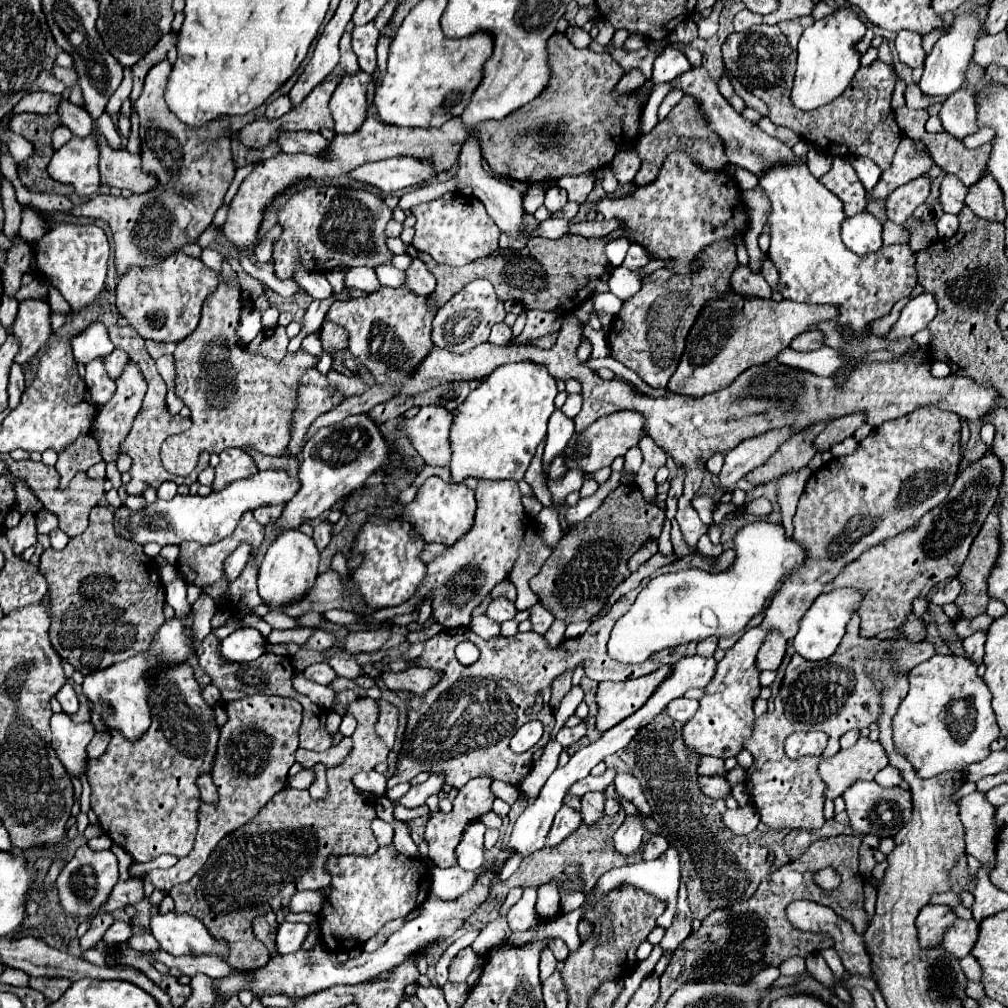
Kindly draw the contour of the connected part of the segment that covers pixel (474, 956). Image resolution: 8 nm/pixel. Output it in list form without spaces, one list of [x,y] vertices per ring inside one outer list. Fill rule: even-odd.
[[[465,947],[463,951],[459,951],[449,965],[449,981],[465,983],[467,977],[475,971],[477,961],[479,961],[479,953],[475,953],[471,947]]]

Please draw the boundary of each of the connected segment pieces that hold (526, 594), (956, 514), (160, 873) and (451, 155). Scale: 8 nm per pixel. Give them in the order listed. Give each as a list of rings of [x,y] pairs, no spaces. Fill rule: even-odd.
[[[479,479],[475,499],[477,513],[473,527],[453,545],[453,549],[447,549],[429,563],[427,579],[417,589],[423,597],[433,591],[435,619],[447,629],[467,627],[473,607],[479,605],[503,579],[509,579],[517,587],[517,609],[529,609],[537,601],[529,589],[529,579],[551,555],[551,549],[541,541],[537,529],[533,529],[531,517],[523,509],[521,491],[515,481]]]
[[[989,451],[957,475],[951,493],[941,505],[925,513],[911,529],[867,549],[857,561],[849,563],[833,583],[825,587],[825,591],[831,591],[851,585],[867,591],[867,599],[859,609],[863,637],[875,637],[885,629],[901,627],[911,615],[913,601],[917,597],[927,597],[939,581],[957,577],[973,539],[977,537],[999,495],[1001,483],[1003,465],[999,463],[997,455]]]
[[[261,695],[243,697],[239,701],[225,701],[227,723],[219,729],[219,745],[213,763],[213,781],[219,791],[219,803],[203,803],[199,809],[199,829],[193,851],[179,859],[171,869],[151,869],[143,879],[155,889],[169,893],[171,887],[189,881],[207,861],[217,843],[231,831],[243,827],[275,793],[285,787],[287,773],[295,763],[297,731],[301,725],[301,705],[291,697]]]
[[[367,117],[367,121],[355,133],[337,135],[333,141],[329,141],[327,149],[319,155],[279,153],[277,157],[261,161],[259,167],[251,175],[245,177],[237,195],[233,197],[227,221],[223,225],[223,233],[235,251],[249,251],[259,243],[259,229],[261,229],[261,221],[263,221],[267,207],[273,203],[275,197],[285,193],[291,185],[303,179],[313,179],[313,181],[335,179],[363,163],[391,159],[391,157],[419,157],[419,161],[431,161],[431,165],[435,165],[435,171],[447,171],[457,163],[459,149],[467,137],[467,127],[462,123],[460,117],[450,119],[440,128],[383,125],[383,121],[379,121],[377,117]]]

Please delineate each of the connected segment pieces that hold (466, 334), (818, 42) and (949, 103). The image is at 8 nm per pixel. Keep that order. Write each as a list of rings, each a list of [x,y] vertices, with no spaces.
[[[475,279],[471,281],[463,291],[453,295],[435,315],[433,321],[433,343],[451,349],[453,353],[467,353],[473,347],[487,343],[491,335],[491,327],[499,321],[505,319],[505,309],[503,303],[495,297],[493,285],[487,279]]]
[[[839,9],[811,27],[807,27],[799,39],[799,57],[797,57],[797,71],[795,83],[791,89],[791,99],[799,109],[817,109],[825,103],[831,103],[845,87],[851,83],[855,71],[859,69],[861,55],[857,51],[857,43],[863,39],[867,25],[859,19],[857,13],[851,9]]]
[[[959,89],[943,101],[939,111],[943,129],[955,139],[963,139],[969,133],[977,131],[975,125],[975,97],[967,89]]]

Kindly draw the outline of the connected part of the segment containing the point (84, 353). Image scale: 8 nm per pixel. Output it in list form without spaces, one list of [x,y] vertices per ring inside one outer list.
[[[93,323],[91,327],[87,327],[81,335],[73,339],[71,347],[75,361],[83,365],[95,361],[95,357],[103,359],[107,357],[107,353],[115,351],[115,345],[111,345],[111,339],[107,337],[107,327],[103,323]]]

